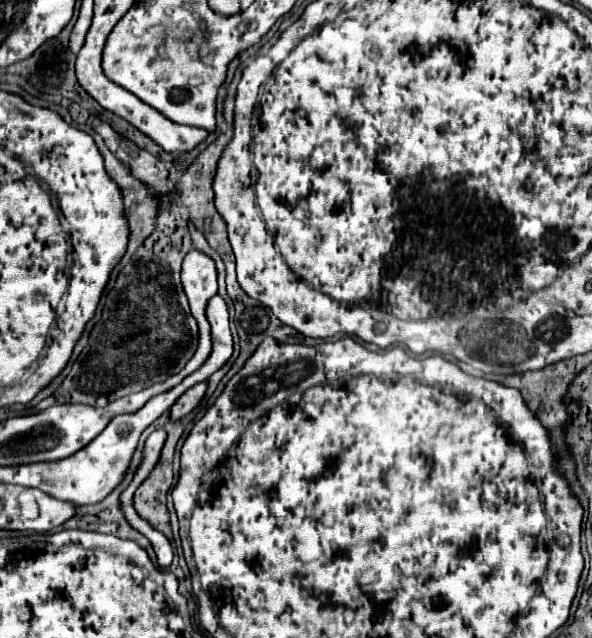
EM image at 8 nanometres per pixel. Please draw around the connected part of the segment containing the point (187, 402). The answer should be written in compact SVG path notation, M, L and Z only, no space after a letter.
M201 382L197 386L193 386L191 390L187 390L171 408L171 420L181 420L183 416L187 416L205 396L207 392L207 382Z

